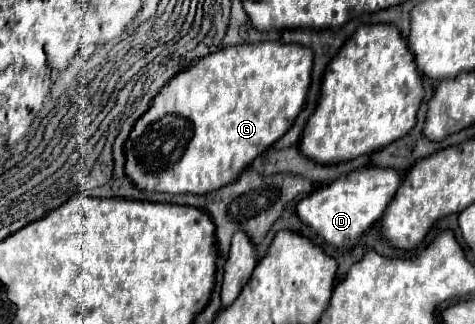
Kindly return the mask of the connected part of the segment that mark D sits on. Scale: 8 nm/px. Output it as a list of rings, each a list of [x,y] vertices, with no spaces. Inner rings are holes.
[[[363,167],[347,175],[341,175],[333,183],[305,195],[295,205],[295,213],[303,225],[311,227],[329,245],[351,249],[357,243],[357,239],[363,235],[363,231],[381,219],[387,203],[399,189],[399,183],[401,175],[395,169]]]

